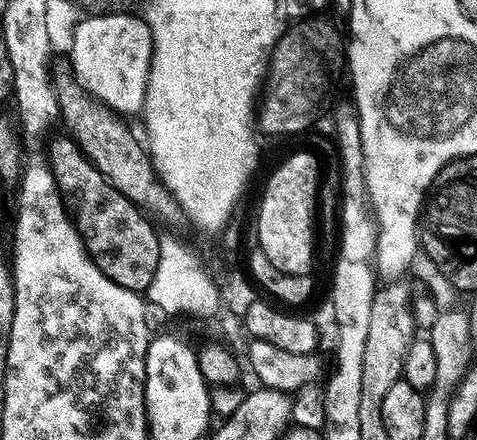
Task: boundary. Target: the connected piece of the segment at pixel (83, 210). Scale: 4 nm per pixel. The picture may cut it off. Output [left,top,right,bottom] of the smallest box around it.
[48,137,162,294]

